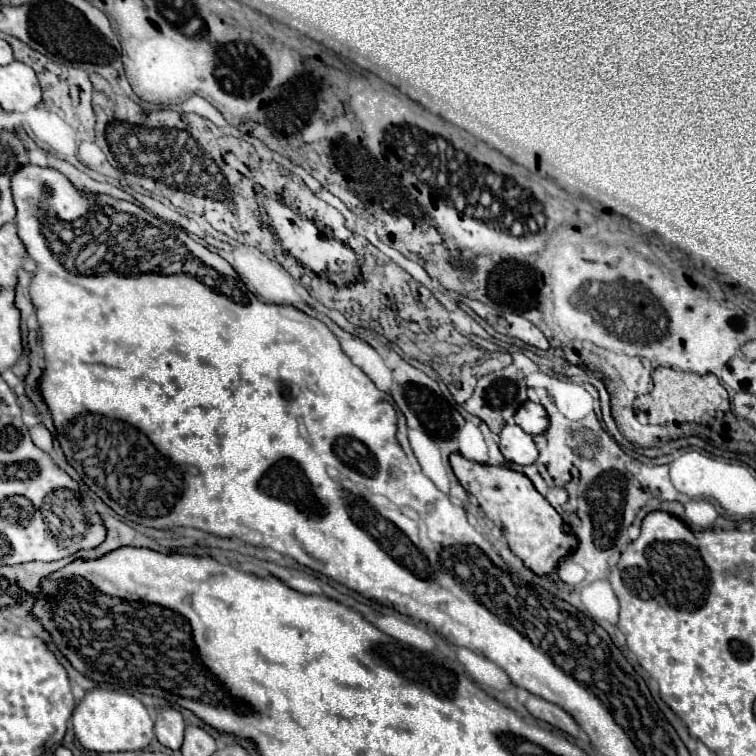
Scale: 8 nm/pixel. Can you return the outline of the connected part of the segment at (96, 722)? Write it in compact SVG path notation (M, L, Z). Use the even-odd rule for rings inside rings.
M109 688L87 690L83 700L75 706L71 722L79 744L97 754L141 750L147 748L149 742L155 738L153 720L147 708L135 696L119 690L109 690Z

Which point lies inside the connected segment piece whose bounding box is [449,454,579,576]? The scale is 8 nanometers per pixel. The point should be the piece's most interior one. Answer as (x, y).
(536, 533)

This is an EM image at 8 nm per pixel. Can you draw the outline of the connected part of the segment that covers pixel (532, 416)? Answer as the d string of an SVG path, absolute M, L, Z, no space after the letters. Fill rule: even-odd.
M529 400L517 410L515 424L519 424L527 434L543 434L549 428L549 418L541 404Z

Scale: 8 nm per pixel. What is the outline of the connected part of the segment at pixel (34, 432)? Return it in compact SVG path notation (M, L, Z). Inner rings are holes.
M37 424L37 426L31 428L31 438L45 452L49 452L53 448L53 436L51 436L51 432L43 424Z

